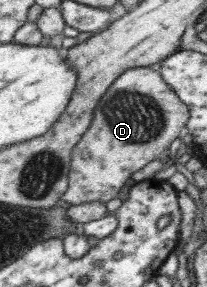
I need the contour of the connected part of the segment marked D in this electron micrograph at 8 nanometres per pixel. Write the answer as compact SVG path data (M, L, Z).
M148 67L132 68L122 72L100 97L90 128L83 132L79 142L72 147L67 174L68 186L60 199L70 205L90 201L106 203L112 200L132 172L140 170L142 166L156 159L160 153L167 152L170 142L184 132L189 116L187 106L176 97L172 88L168 88L168 84L164 83L158 72Z

